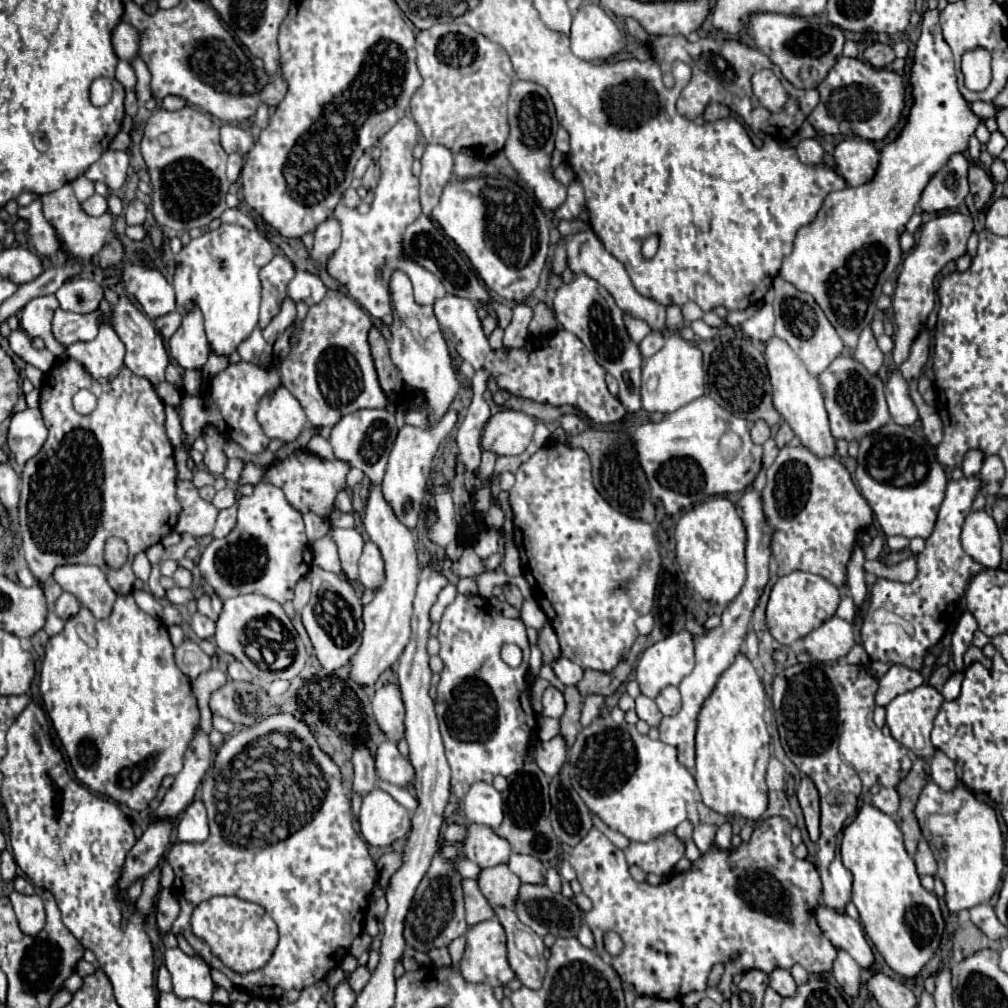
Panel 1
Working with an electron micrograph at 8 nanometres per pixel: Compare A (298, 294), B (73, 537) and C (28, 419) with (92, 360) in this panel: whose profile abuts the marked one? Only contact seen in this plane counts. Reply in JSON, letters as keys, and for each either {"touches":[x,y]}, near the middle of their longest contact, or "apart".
{"A":"apart","B":{"touches":[89,373]},"C":"apart"}

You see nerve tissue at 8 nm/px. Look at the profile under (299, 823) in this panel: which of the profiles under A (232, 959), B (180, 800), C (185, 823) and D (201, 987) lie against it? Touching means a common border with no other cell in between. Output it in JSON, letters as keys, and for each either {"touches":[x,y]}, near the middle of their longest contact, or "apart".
{"A":{"touches":[210,946]},"B":{"touches":[206,772]},"C":{"touches":[207,824]},"D":{"touches":[205,959]}}

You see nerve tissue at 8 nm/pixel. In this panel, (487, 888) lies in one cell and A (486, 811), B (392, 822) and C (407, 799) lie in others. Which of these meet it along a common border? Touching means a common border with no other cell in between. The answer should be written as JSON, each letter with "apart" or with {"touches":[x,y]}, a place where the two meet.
{"A":"apart","B":"apart","C":"apart"}

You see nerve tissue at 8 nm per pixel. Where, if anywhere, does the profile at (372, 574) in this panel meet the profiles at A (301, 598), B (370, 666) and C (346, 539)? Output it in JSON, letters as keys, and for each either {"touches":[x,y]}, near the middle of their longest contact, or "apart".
{"A":"apart","B":{"touches":[382,559]},"C":{"touches":[358,560]}}

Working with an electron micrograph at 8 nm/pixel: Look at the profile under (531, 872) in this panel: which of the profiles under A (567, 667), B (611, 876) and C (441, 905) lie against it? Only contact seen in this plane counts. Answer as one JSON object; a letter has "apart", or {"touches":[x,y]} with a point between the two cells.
{"A":"apart","B":"apart","C":"apart"}

